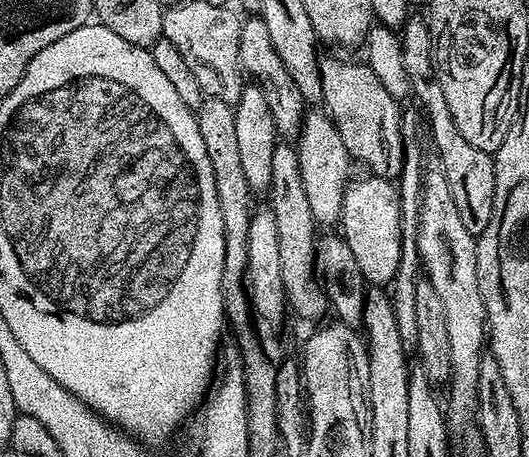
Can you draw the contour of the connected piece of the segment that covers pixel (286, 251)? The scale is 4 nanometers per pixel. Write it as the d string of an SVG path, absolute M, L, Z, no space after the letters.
M279 143L272 151L272 173L268 190L269 208L276 215L276 232L280 238L280 272L284 275L284 287L292 313L306 321L318 323L328 313L326 292L322 289L314 271L314 243L316 240L316 222L308 207L308 198L304 183L300 179L298 151L293 144Z

